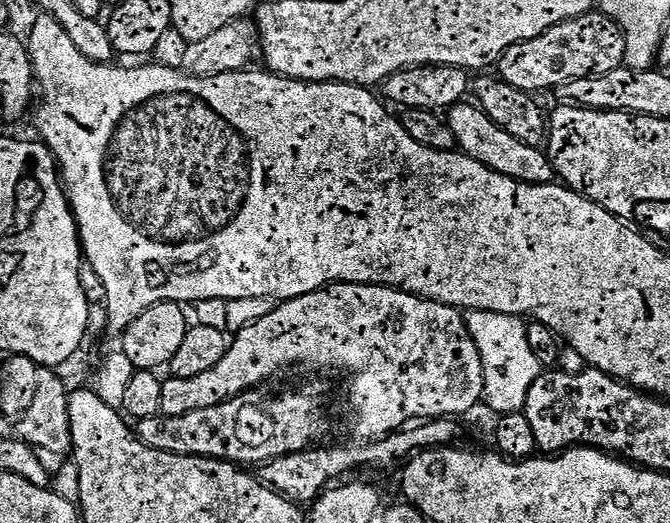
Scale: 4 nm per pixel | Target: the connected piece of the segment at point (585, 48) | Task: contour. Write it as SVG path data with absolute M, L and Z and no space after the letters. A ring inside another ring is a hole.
M593 10L578 18L550 26L538 38L518 42L505 50L498 61L498 75L523 92L541 94L547 88L559 90L563 84L591 76L610 74L624 64L624 31L611 16Z

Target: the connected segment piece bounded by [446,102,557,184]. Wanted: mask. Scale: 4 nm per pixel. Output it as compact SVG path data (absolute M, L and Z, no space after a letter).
M461 102L454 105L447 109L446 119L450 130L454 130L457 149L465 156L482 162L482 166L523 184L550 184L557 179L552 159L544 148L526 146L526 142L514 138L514 134L506 134L506 130L502 130L498 122L489 118L475 103Z

